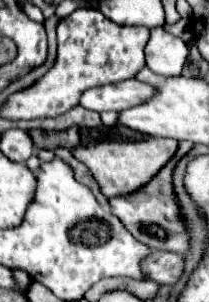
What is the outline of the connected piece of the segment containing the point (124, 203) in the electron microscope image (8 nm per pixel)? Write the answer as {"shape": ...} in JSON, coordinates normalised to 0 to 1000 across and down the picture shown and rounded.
{"shape":[[[876,467],[847,507],[847,526],[828,526],[809,546],[789,546],[761,579],[742,579],[722,593],[713,613],[694,613],[684,626],[598,646],[598,652],[541,652],[522,659],[531,699],[589,732],[589,745],[627,765],[636,785],[656,785],[675,805],[694,805],[722,825],[780,825],[780,831],[837,831],[885,844],[904,831],[904,765],[885,758],[876,732],[866,732],[866,692],[847,672],[847,652],[828,639],[828,560],[856,540],[866,513],[885,513],[914,493],[904,467]]]}

